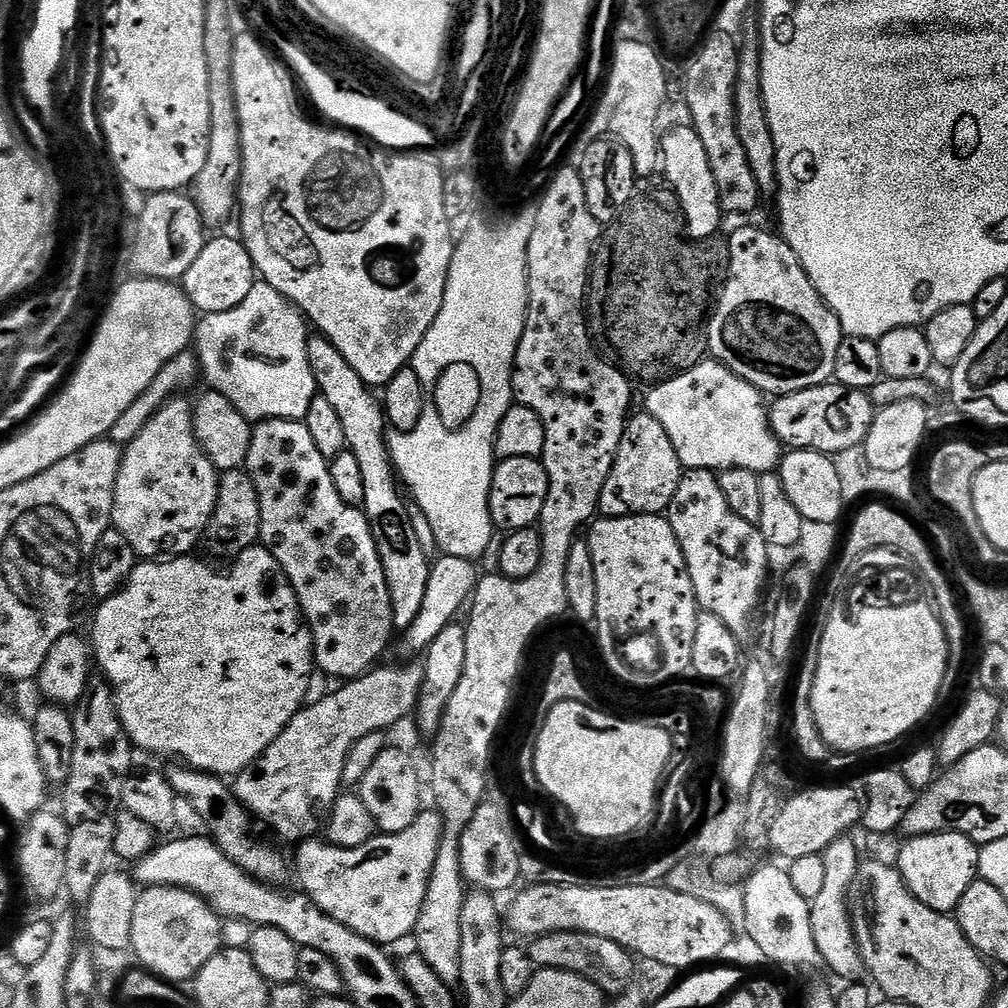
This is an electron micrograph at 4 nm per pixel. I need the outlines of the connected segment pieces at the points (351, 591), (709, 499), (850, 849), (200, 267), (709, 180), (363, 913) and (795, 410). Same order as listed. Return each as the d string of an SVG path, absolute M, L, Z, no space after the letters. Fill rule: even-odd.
M265 420L253 427L246 471L258 490L258 502L260 503L259 543L268 549L270 555L278 562L278 566L282 566L282 570L298 598L300 610L304 613L309 632L312 633L312 651L314 653L315 667L330 678L336 679L337 676L337 681L347 682L356 679L357 676L364 675L379 661L376 659L387 650L388 639L394 635L394 629L392 627L390 590L386 582L386 574L382 570L382 558L378 558L378 546L374 542L370 522L357 505L342 502L338 490L334 490L334 478L330 478L329 463L326 458L322 458L318 446L314 446L314 438L310 438L310 430L306 430L304 423L299 420Z
M688 470L680 477L680 485L674 494L667 510L667 518L674 530L674 538L678 538L678 546L682 546L682 554L686 558L686 570L690 570L690 582L694 582L694 594L697 605L703 611L717 615L730 626L737 638L745 638L752 632L752 623L756 620L756 611L760 608L760 599L764 596L764 587L768 584L768 552L770 546L766 538L762 538L756 525L746 522L746 518L738 518L726 506L726 498L716 481L717 473L712 470Z
M842 835L831 842L822 853L826 862L826 879L818 898L810 901L810 923L814 934L814 944L822 954L827 971L841 976L841 981L856 982L865 975L864 959L852 929L852 914L850 911L850 893L852 883L862 863L862 855L851 840L851 835Z
M216 234L216 236L207 241L202 250L202 254L198 254L190 270L186 270L182 287L186 298L192 303L192 307L200 314L222 314L226 310L234 310L234 306L238 306L238 302L243 302L246 294L250 294L250 290L258 283L258 273L254 262L250 258L250 254L246 250L243 240L232 236L220 236L224 234Z
M684 124L670 129L665 136L663 133L659 141L662 176L664 172L663 179L671 195L676 195L676 200L680 203L679 211L682 213L682 221L689 228L689 233L693 235L694 240L705 240L721 231L722 209L718 198L718 186L714 182L714 170L710 170L710 158L706 158L706 146L702 146L702 138L698 138L695 128Z
M419 823L406 826L401 832L377 834L370 842L357 848L335 848L320 838L309 838L295 849L294 876L300 879L299 887L304 895L314 901L323 912L330 914L334 922L342 922L350 930L362 934L362 938L374 944L389 946L403 936L411 937L416 931L418 914L422 914L422 868L420 872Z
M835 382L775 397L768 408L768 422L781 445L792 450L805 448L825 454L859 449L870 430L873 415L872 398L868 392L859 392Z

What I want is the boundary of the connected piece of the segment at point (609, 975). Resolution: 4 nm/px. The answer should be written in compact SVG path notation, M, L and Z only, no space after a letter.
M555 932L545 936L537 936L527 945L530 958L537 969L553 968L566 970L584 976L593 984L601 985L609 997L615 998L627 991L635 972L637 961L628 949L618 946L618 942L610 942L606 938L598 938L581 932Z

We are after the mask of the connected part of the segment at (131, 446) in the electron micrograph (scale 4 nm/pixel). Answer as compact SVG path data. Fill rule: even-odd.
M173 398L165 402L142 426L142 430L123 449L120 458L120 473L114 486L111 527L116 528L130 542L140 558L175 558L191 553L195 544L201 543L204 530L214 514L218 498L220 476L216 468L206 458L194 434L192 421L193 405L184 398Z

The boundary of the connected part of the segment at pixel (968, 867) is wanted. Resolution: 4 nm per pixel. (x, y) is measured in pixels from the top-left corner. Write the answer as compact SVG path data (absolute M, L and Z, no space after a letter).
M935 832L929 836L913 836L903 841L898 871L908 889L930 910L955 913L962 894L978 879L980 848L966 834Z

